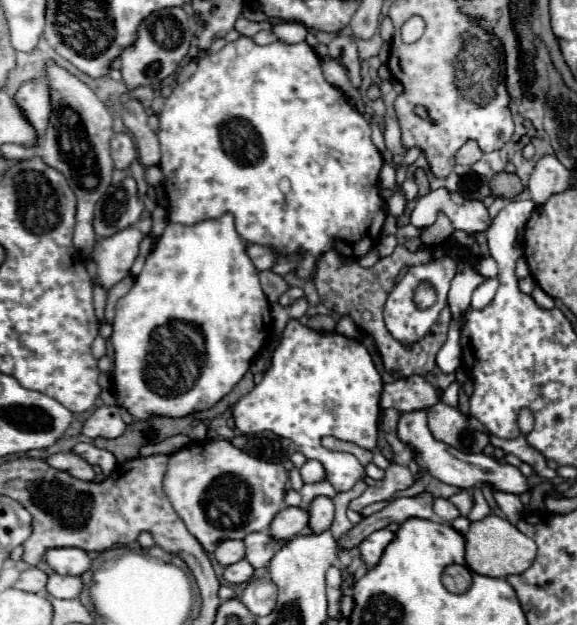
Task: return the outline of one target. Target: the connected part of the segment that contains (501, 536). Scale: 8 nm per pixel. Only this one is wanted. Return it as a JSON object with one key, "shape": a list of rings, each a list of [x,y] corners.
{"shape":[[[487,515],[481,521],[473,521],[469,533],[465,535],[465,561],[467,567],[479,575],[487,577],[509,577],[513,573],[523,573],[531,567],[537,555],[537,545],[533,539],[523,535],[515,525],[497,515]]]}

